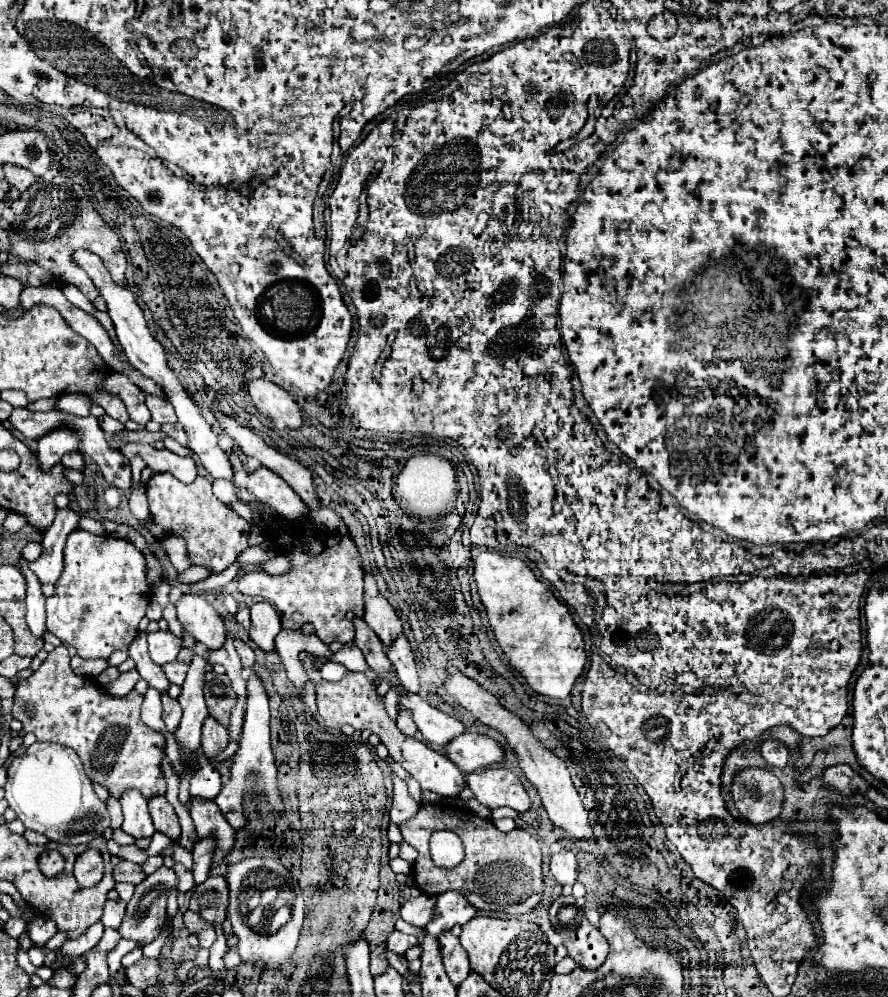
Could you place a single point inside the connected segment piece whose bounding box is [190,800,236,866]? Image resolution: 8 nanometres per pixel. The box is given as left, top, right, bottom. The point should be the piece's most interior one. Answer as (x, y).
(209, 823)

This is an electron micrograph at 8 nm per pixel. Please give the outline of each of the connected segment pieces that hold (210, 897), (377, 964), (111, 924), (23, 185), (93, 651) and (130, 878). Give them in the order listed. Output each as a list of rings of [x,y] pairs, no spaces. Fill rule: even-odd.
[[[210,876],[204,884],[194,886],[188,908],[198,912],[210,924],[224,922],[228,908],[228,884],[224,876]]]
[[[382,942],[382,944],[378,944],[374,950],[372,950],[372,960],[370,960],[370,972],[372,972],[372,976],[376,978],[376,976],[380,976],[380,974],[384,974],[386,970],[388,970],[388,958],[384,958],[384,950],[386,950],[386,942]]]
[[[108,900],[104,906],[104,916],[102,924],[104,928],[118,928],[126,912],[126,902],[124,900]]]
[[[4,164],[4,178],[14,186],[18,188],[20,192],[28,190],[28,186],[34,184],[34,176],[32,172],[20,168],[20,166],[14,166],[14,164]]]
[[[74,530],[64,548],[64,570],[54,584],[54,594],[46,600],[46,628],[62,642],[70,644],[80,658],[108,658],[116,650],[128,650],[138,634],[138,622],[150,604],[150,584],[146,580],[144,554],[128,540],[114,536],[94,536],[86,530]]]
[[[120,860],[120,864],[114,866],[112,874],[114,874],[116,882],[130,882],[130,884],[140,884],[146,878],[144,872],[140,870],[140,866],[134,862],[128,862],[128,860]]]

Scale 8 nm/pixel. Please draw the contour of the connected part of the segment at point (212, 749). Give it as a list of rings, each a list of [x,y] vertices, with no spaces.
[[[208,716],[202,726],[202,750],[206,758],[214,758],[228,746],[228,730],[218,720]]]

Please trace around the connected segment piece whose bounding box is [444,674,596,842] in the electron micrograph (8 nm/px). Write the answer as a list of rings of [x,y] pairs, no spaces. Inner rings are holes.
[[[452,674],[450,680],[444,684],[446,686],[446,692],[450,696],[454,696],[458,700],[458,704],[462,708],[466,708],[478,722],[490,726],[490,728],[496,728],[498,732],[504,734],[506,742],[512,746],[512,750],[516,752],[518,756],[518,762],[520,762],[520,768],[524,772],[524,776],[528,778],[528,782],[538,790],[540,798],[542,798],[542,804],[544,804],[544,810],[548,812],[548,818],[558,826],[562,828],[570,838],[578,838],[578,840],[592,840],[596,842],[596,836],[592,834],[592,828],[590,828],[590,822],[588,822],[588,812],[584,810],[582,806],[582,800],[574,788],[574,782],[570,778],[570,772],[564,764],[564,760],[560,760],[558,756],[554,756],[550,750],[546,750],[530,732],[530,728],[518,718],[514,716],[512,712],[508,712],[506,708],[500,706],[498,698],[492,696],[490,692],[482,690],[482,686],[478,686],[474,680],[470,680],[468,676],[464,674]]]

